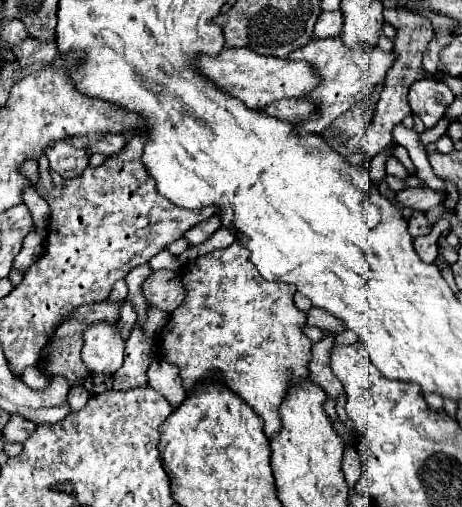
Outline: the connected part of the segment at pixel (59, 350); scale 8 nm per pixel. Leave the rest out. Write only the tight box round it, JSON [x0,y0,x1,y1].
[36,300,124,386]

